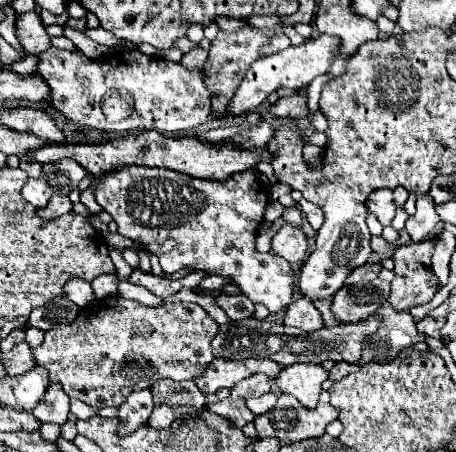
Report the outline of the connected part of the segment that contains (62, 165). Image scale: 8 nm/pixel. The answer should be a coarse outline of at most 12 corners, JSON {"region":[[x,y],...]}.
{"region":[[71,159],[43,165],[21,193],[35,209],[69,195],[83,177]]}

